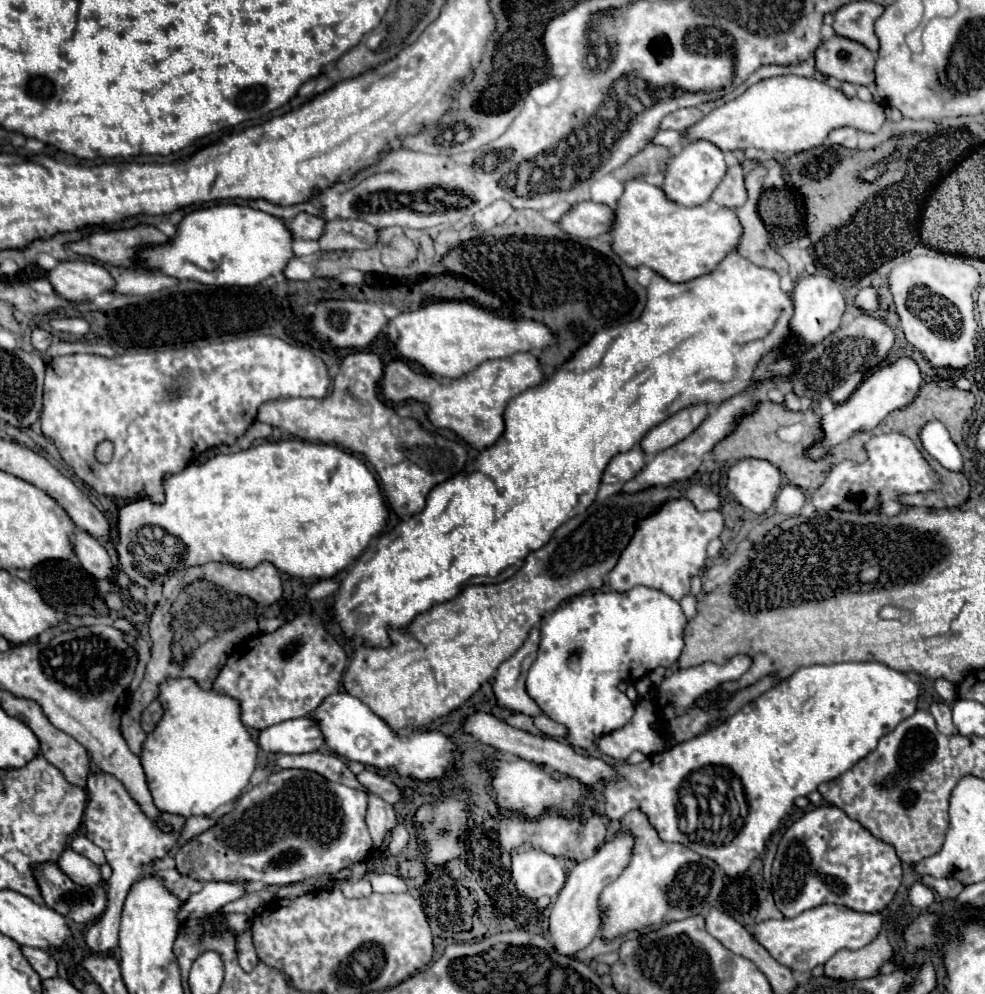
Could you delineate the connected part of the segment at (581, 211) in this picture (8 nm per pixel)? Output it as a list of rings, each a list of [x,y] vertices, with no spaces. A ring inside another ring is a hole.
[[[578,202],[574,204],[556,224],[570,236],[596,238],[610,230],[612,208],[596,202]]]

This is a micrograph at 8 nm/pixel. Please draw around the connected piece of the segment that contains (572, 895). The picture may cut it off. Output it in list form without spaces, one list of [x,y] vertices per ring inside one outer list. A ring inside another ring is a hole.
[[[618,834],[616,838],[604,842],[592,858],[578,862],[570,870],[564,888],[560,890],[556,902],[550,908],[550,918],[548,918],[548,924],[550,924],[548,934],[552,938],[556,952],[564,956],[574,956],[598,936],[598,930],[600,930],[598,896],[604,890],[604,886],[616,880],[620,872],[626,868],[626,864],[630,862],[630,850],[632,850],[632,836]]]

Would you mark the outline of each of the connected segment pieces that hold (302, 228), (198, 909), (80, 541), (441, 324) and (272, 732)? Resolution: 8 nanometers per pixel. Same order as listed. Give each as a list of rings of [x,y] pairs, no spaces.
[[[298,214],[296,218],[292,218],[290,222],[286,222],[288,230],[292,232],[294,240],[302,238],[302,240],[318,240],[322,230],[324,230],[324,218],[320,216],[312,216],[312,214]]]
[[[206,882],[204,888],[198,894],[192,894],[186,902],[180,904],[180,912],[176,912],[178,922],[188,922],[188,920],[198,920],[204,916],[216,916],[220,908],[244,894],[244,884],[240,882]]]
[[[76,530],[72,534],[72,548],[74,548],[74,554],[76,554],[80,566],[86,572],[90,572],[92,576],[108,578],[114,574],[112,560],[108,556],[106,548],[94,536],[88,536],[88,532]]]
[[[432,302],[414,312],[400,312],[388,320],[386,336],[396,342],[402,358],[420,364],[444,378],[460,378],[478,364],[492,358],[506,358],[516,352],[538,352],[556,342],[552,332],[534,320],[498,318],[470,302]]]
[[[296,718],[264,728],[256,742],[266,754],[306,754],[318,750],[324,744],[324,738],[314,720]]]

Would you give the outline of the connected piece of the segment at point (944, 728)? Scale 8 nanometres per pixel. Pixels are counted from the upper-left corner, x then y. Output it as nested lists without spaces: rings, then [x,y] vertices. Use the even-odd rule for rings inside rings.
[[[934,702],[930,704],[930,714],[934,716],[936,724],[938,724],[938,730],[946,736],[950,734],[956,734],[956,726],[952,724],[952,712],[950,712],[950,706],[944,704],[944,702]]]

